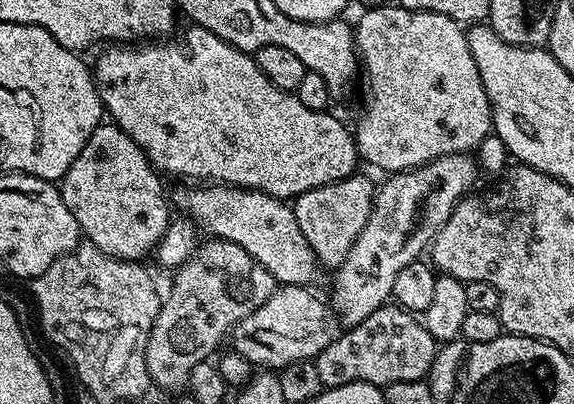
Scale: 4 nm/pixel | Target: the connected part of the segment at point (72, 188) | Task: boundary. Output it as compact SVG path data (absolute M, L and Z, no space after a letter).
M103 122L93 130L89 142L81 146L81 154L73 158L73 166L69 166L69 170L63 175L61 191L65 206L69 206L73 218L77 218L80 233L90 243L116 260L139 262L144 259L142 256L150 257L159 247L161 238L173 219L168 193L167 196L163 193L163 184L159 179L160 173L152 166L141 146L133 142L133 138L129 138L129 134L125 134L118 124Z

